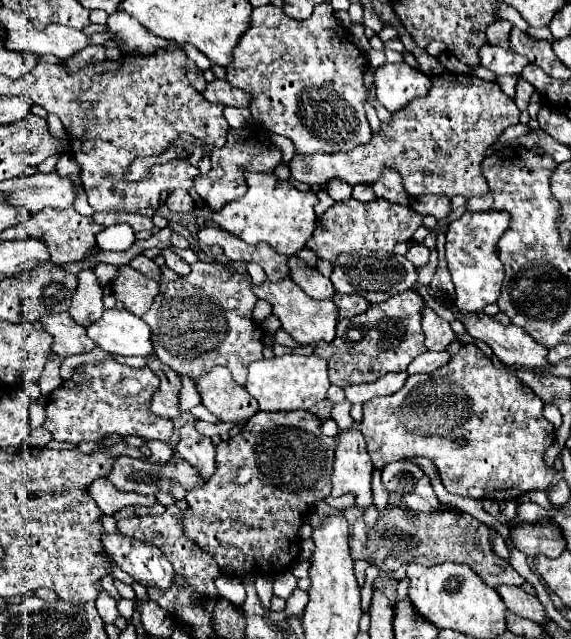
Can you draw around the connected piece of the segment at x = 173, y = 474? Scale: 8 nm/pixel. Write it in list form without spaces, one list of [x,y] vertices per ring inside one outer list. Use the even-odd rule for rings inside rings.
[[[117,456],[113,460],[113,470],[107,474],[107,480],[121,492],[141,492],[157,494],[159,490],[169,492],[171,478],[175,478],[185,490],[203,486],[197,470],[189,470],[181,458],[171,458],[167,464],[151,464],[149,460],[135,460],[127,456]]]

